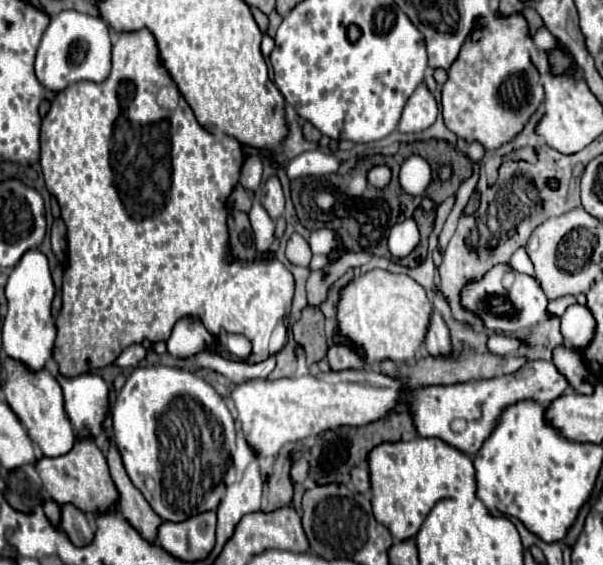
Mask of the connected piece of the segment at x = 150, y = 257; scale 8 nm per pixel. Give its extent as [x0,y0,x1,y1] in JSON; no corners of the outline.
[39,29,294,377]

